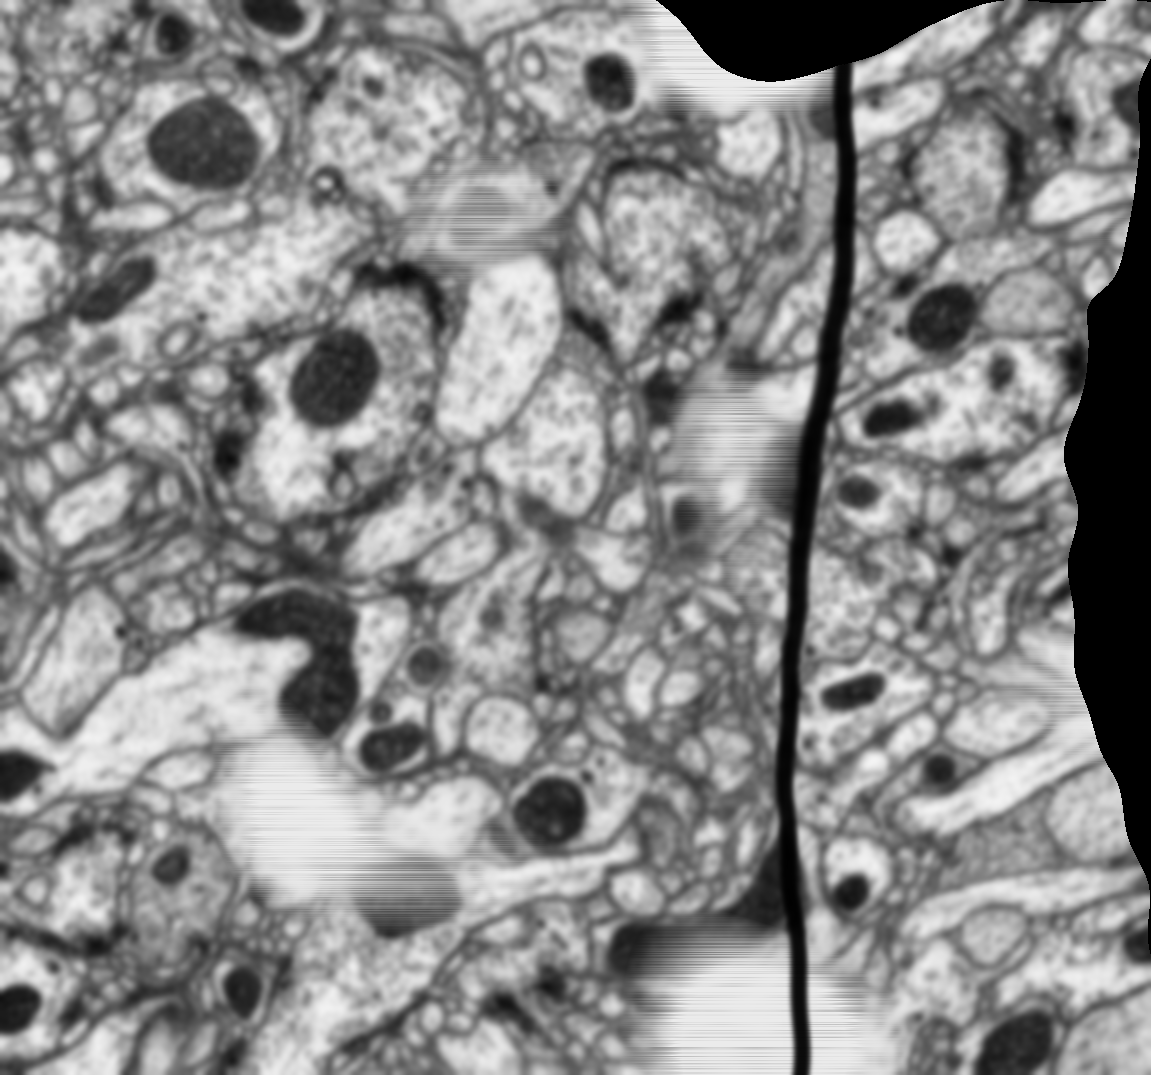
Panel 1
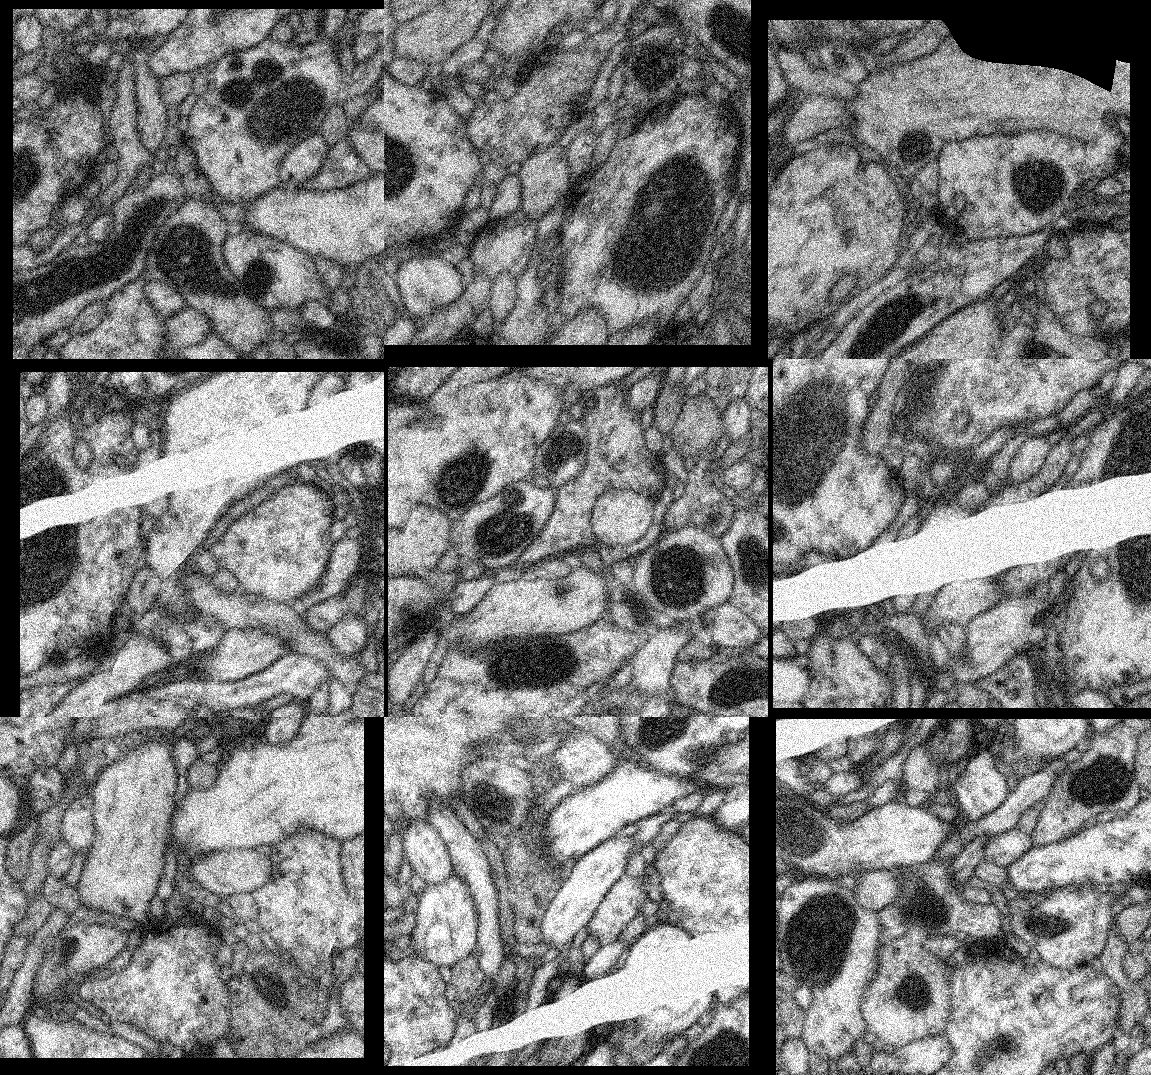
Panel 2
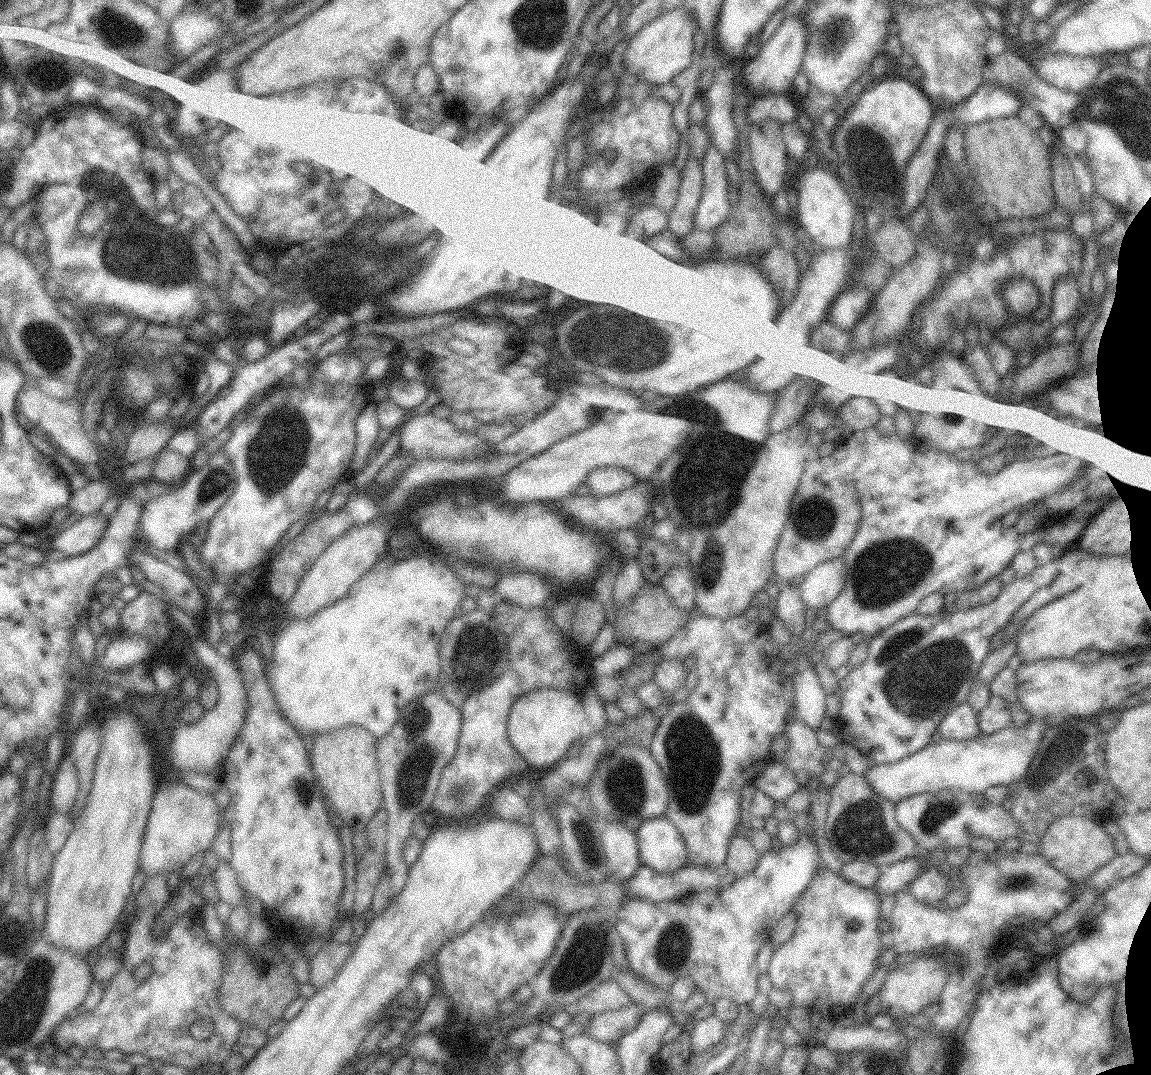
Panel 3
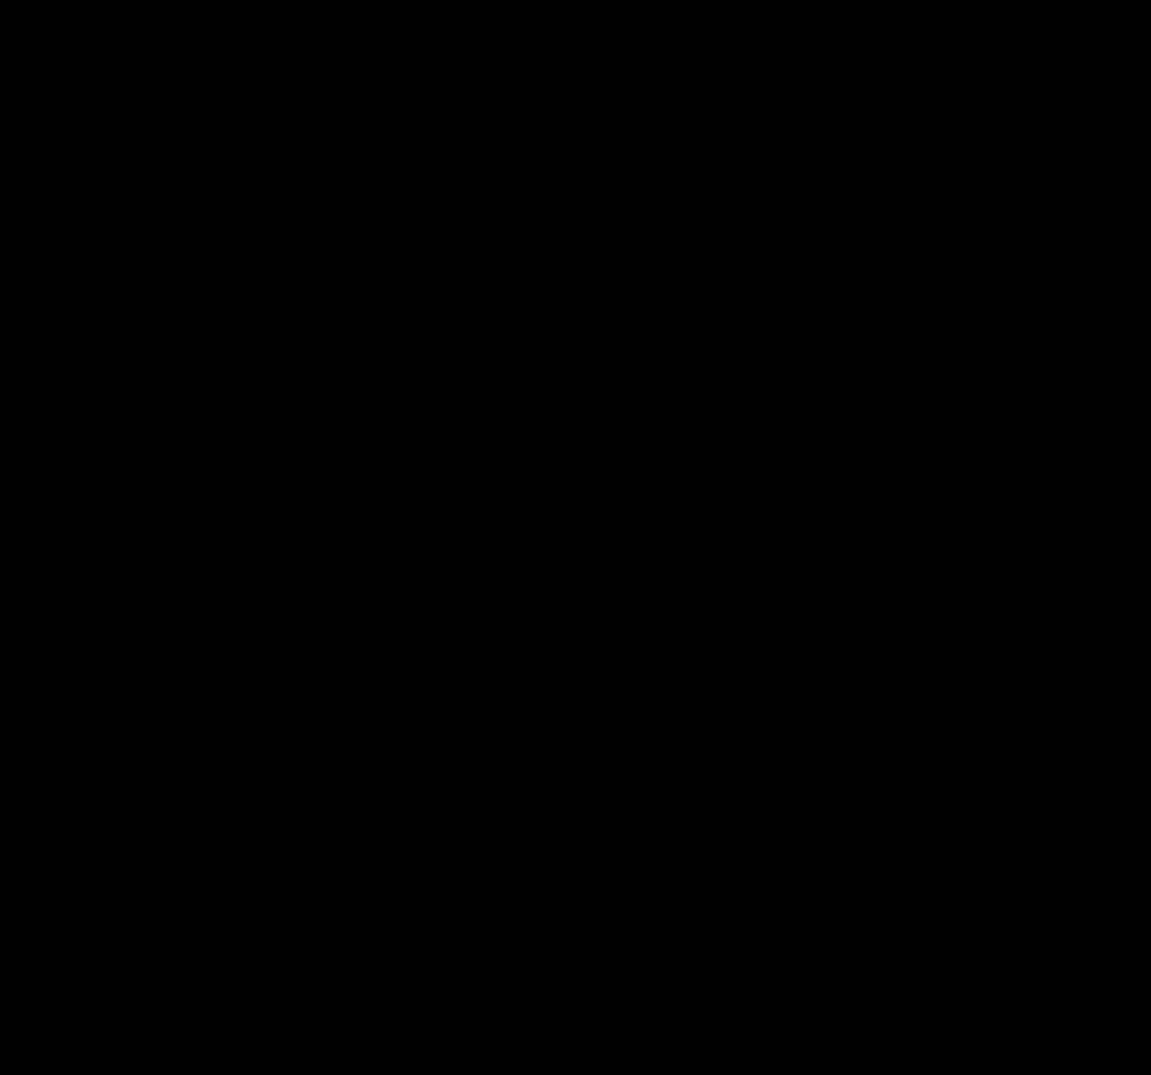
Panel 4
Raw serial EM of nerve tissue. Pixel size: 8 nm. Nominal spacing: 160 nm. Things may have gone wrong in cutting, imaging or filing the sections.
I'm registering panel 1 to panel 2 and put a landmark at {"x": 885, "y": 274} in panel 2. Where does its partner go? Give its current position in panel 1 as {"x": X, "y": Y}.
{"x": 470, "y": 174}

